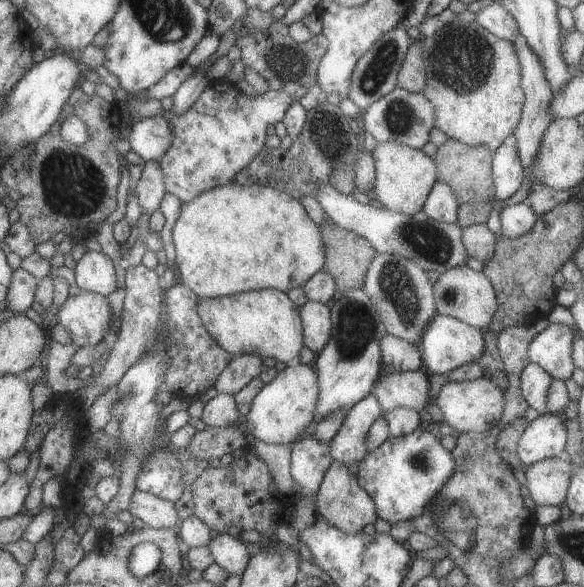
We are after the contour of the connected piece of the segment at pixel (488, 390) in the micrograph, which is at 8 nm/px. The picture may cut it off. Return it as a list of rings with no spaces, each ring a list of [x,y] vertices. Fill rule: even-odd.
[[[482,377],[471,381],[447,381],[441,388],[437,404],[442,410],[444,421],[458,432],[486,432],[502,421],[506,400],[504,390],[489,378]]]

